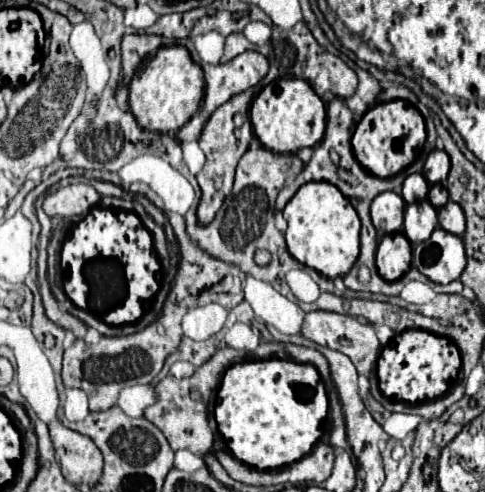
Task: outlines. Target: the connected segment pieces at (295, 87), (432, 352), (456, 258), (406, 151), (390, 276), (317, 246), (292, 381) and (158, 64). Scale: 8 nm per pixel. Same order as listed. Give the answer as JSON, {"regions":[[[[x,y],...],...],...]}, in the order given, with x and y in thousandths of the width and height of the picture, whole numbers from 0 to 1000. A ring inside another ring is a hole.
{"regions":[[[[569,161],[520,205],[515,242],[524,274],[548,303],[565,311],[610,311],[614,303],[643,299],[664,283],[672,258],[672,217],[635,165]]],[[[841,669],[808,689],[784,717],[775,762],[784,795],[796,811],[816,811],[833,819],[874,819],[915,803],[928,791],[928,778],[944,766],[948,754],[948,717],[932,693],[920,685],[891,681],[866,669]]],[[[899,465],[891,482],[866,498],[849,498],[849,543],[895,575],[932,575],[961,539],[953,486]]],[[[800,205],[767,217],[726,270],[726,307],[734,327],[775,360],[812,360],[837,343],[870,307],[878,287],[878,258],[866,226],[837,205]]],[[[829,474],[792,482],[779,498],[775,543],[792,571],[821,571],[845,547],[845,490]]],[[[643,368],[623,376],[581,429],[594,449],[590,502],[623,539],[689,567],[713,559],[738,526],[742,506],[742,445],[722,409],[680,372]]],[[[581,730],[507,734],[478,742],[462,762],[462,774],[449,795],[449,819],[441,827],[449,880],[466,896],[470,913],[495,941],[528,957],[577,953],[635,925],[647,900],[664,884],[660,864],[672,852],[672,839],[676,839],[676,807],[652,746],[606,734],[581,734]]],[[[330,96],[297,144],[276,152],[264,189],[268,226],[293,262],[330,270],[367,266],[412,217],[421,197],[421,152],[416,140],[392,120],[384,96]]]]}

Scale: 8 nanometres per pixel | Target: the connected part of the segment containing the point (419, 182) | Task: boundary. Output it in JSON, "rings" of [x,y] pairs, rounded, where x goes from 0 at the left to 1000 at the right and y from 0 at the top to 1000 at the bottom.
{"rings":[[[870,352],[841,356],[829,376],[829,404],[845,417],[858,409],[874,409],[882,396],[882,368],[874,368]]]}

